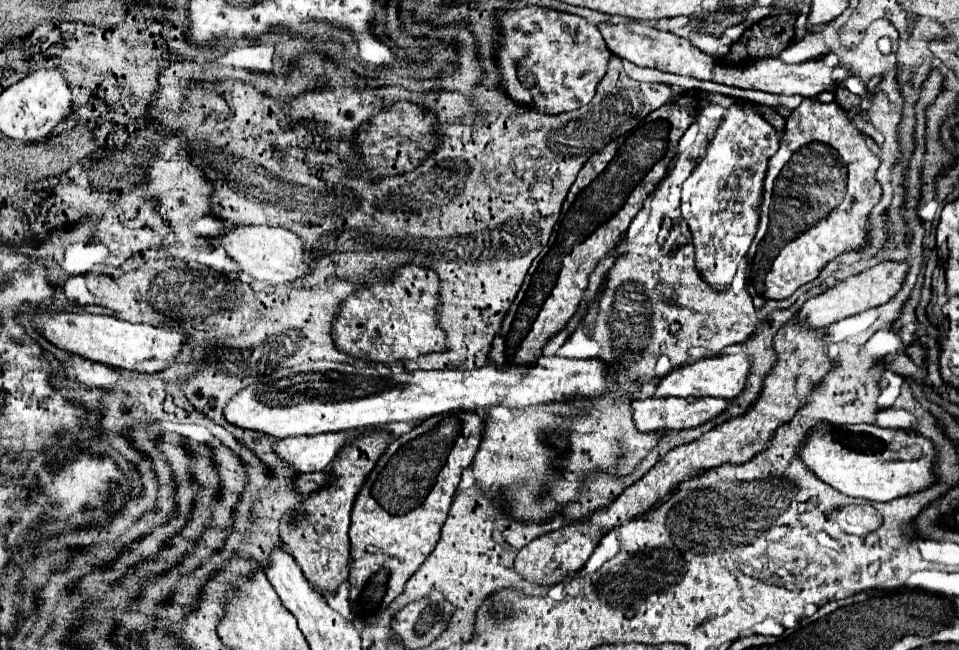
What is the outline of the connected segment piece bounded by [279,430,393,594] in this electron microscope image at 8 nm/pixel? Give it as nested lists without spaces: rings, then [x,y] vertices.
[[[371,432],[347,442],[339,456],[327,468],[329,482],[307,496],[297,508],[293,518],[279,520],[279,534],[287,552],[295,558],[303,576],[319,594],[337,594],[339,586],[349,576],[349,522],[351,522],[351,508],[355,502],[357,492],[361,490],[365,478],[375,468],[379,454],[383,454],[389,446],[391,432]]]

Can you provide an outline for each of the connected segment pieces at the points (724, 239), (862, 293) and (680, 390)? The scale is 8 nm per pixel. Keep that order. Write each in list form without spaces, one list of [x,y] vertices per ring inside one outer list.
[[[745,104],[729,106],[705,158],[683,184],[681,212],[693,236],[695,266],[699,276],[715,292],[723,292],[731,284],[739,262],[751,246],[755,222],[759,222],[757,210],[767,158],[771,158],[777,148],[779,136],[757,108]]]
[[[903,260],[903,262],[879,262],[875,264],[873,268],[867,268],[865,272],[857,274],[857,276],[851,276],[847,278],[845,282],[837,284],[835,288],[819,294],[819,296],[813,296],[805,302],[805,306],[795,314],[801,324],[805,326],[811,326],[811,328],[825,328],[833,322],[839,322],[843,318],[849,318],[849,316],[855,316],[859,312],[865,312],[869,308],[875,308],[875,306],[881,306],[885,302],[889,302],[899,290],[901,286],[905,284],[905,278],[907,278],[907,272],[909,272],[911,264],[909,260]]]
[[[723,354],[723,356],[713,356],[713,358],[703,358],[693,364],[687,364],[683,368],[671,370],[665,378],[661,378],[655,386],[653,396],[717,396],[717,398],[737,398],[749,380],[751,374],[751,356],[747,354]]]

